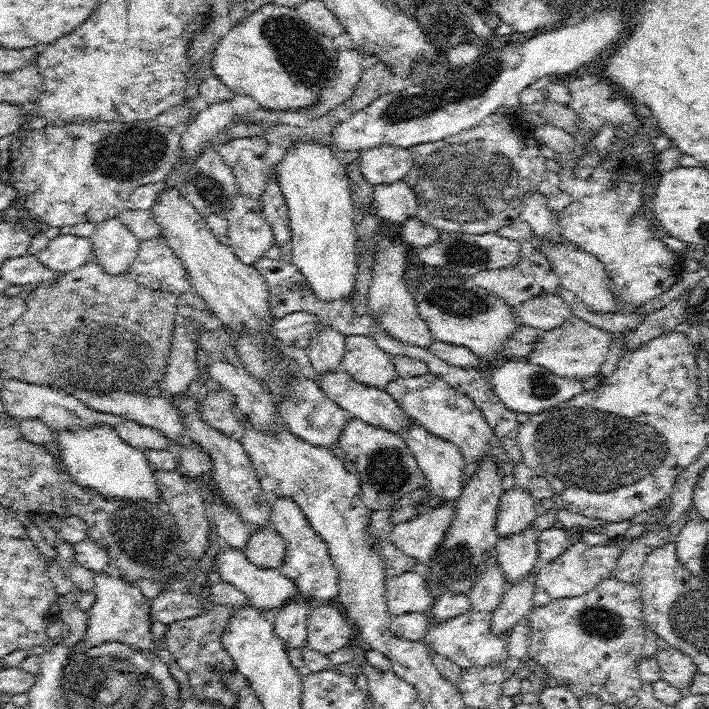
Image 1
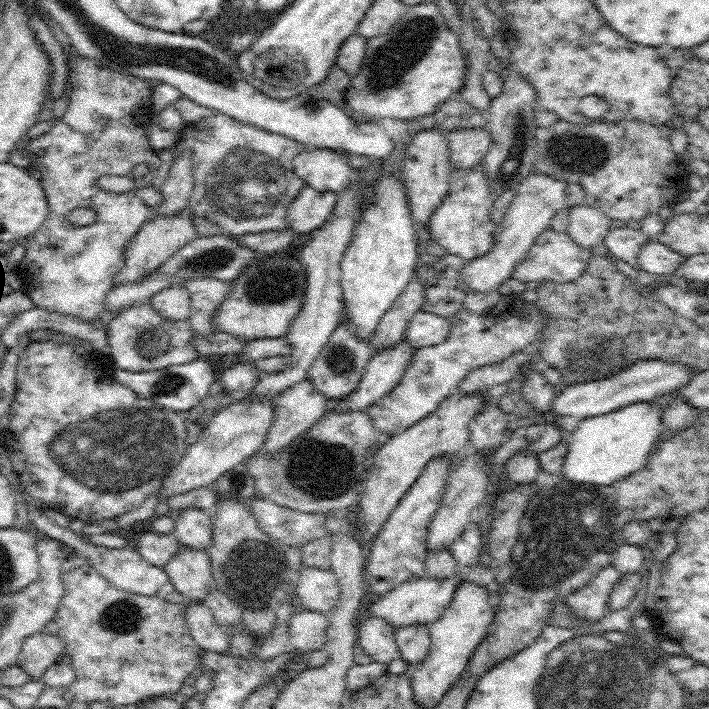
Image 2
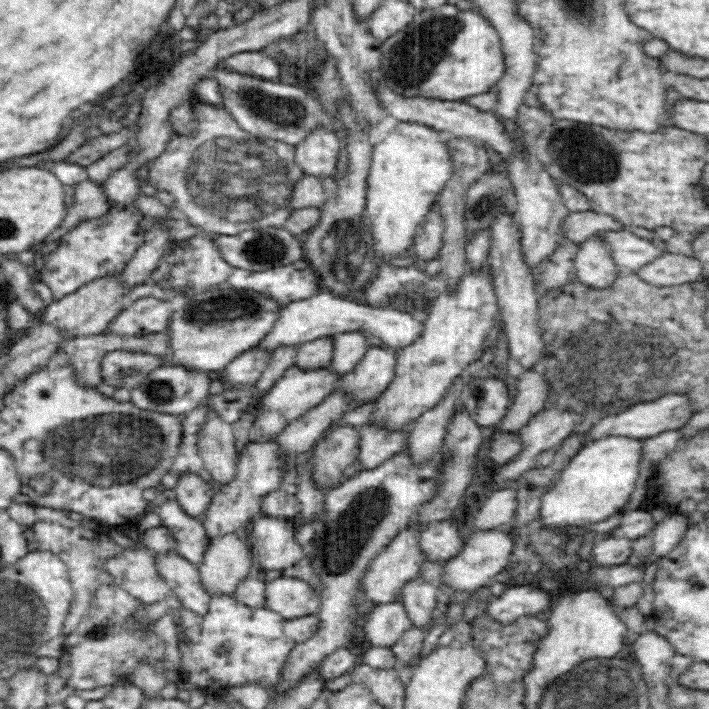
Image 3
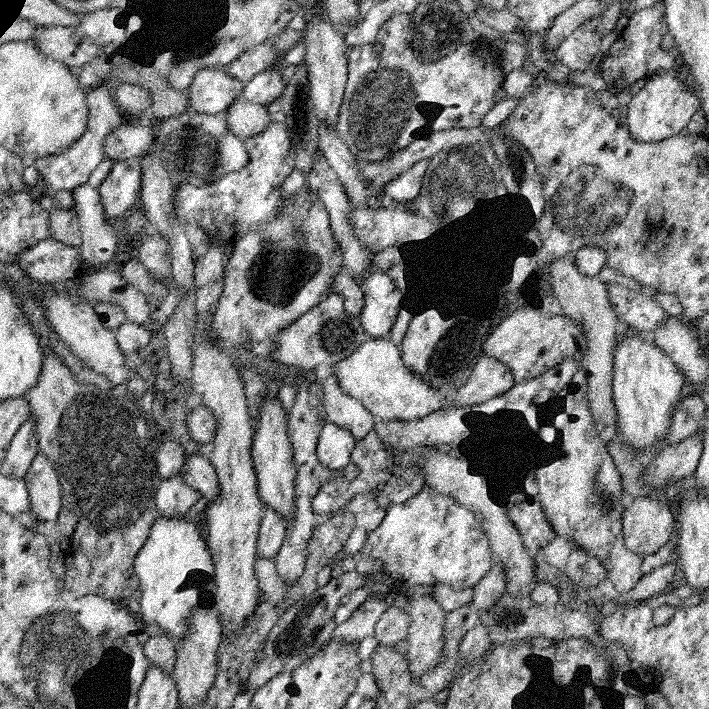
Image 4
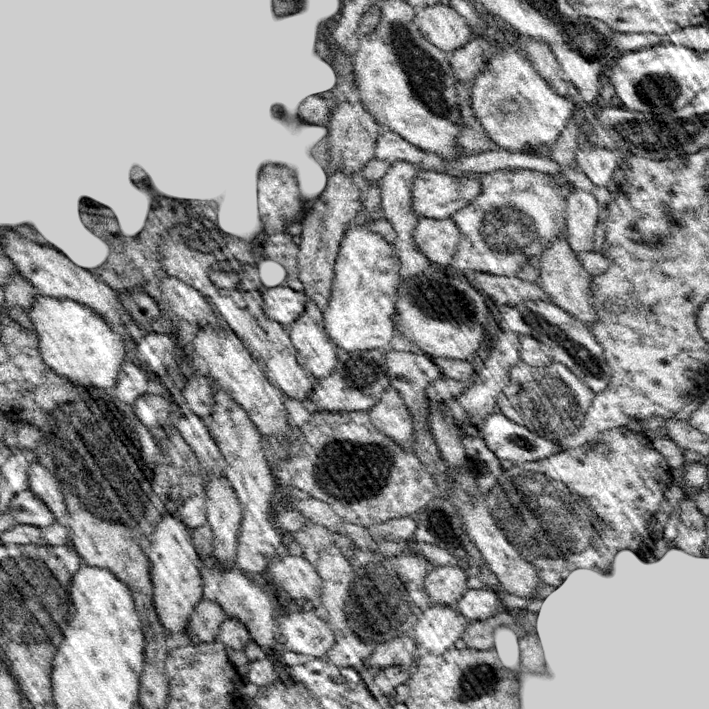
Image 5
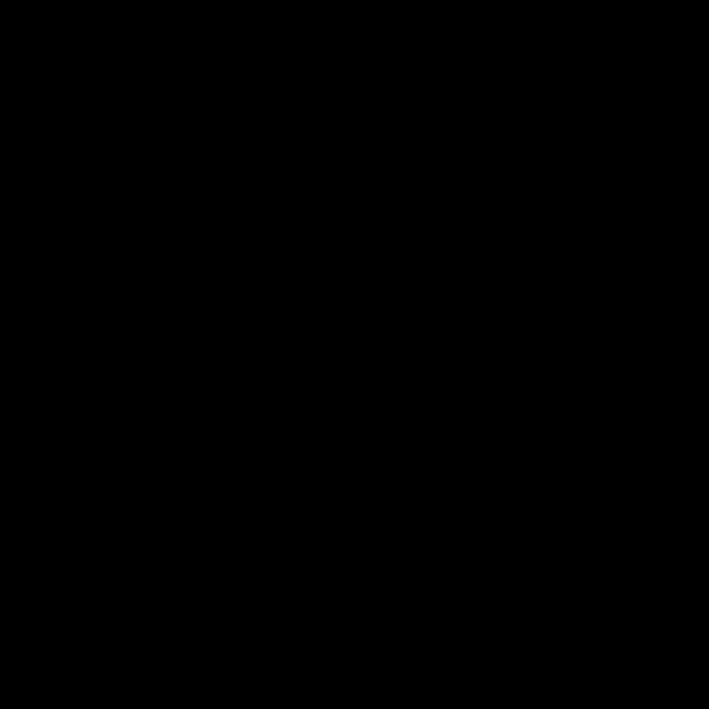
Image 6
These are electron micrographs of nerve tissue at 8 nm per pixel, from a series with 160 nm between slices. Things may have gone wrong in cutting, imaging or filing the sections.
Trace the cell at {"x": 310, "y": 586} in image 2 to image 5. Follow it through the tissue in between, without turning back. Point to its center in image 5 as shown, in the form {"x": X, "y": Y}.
{"x": 294, "y": 575}

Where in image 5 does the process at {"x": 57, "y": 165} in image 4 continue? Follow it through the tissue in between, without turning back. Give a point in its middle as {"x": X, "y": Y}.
{"x": 344, "y": 693}

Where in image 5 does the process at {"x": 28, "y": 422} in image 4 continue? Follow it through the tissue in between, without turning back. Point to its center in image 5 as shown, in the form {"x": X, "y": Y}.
{"x": 25, "y": 508}

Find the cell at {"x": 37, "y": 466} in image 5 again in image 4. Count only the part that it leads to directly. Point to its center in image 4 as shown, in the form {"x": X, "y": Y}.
{"x": 41, "y": 481}

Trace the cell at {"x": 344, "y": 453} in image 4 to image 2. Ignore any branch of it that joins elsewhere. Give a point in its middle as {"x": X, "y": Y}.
{"x": 425, "y": 330}

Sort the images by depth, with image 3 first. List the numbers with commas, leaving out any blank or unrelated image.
3, 1, 2, 5, 4

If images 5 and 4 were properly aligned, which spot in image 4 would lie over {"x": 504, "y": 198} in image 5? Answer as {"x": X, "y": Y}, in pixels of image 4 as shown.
{"x": 572, "y": 362}

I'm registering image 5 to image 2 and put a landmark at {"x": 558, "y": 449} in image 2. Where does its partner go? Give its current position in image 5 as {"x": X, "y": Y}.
{"x": 131, "y": 381}

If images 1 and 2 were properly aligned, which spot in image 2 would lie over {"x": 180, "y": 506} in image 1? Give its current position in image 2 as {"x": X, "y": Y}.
{"x": 528, "y": 506}

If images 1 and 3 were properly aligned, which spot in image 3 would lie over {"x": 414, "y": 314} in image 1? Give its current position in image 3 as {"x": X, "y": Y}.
{"x": 294, "y": 314}

